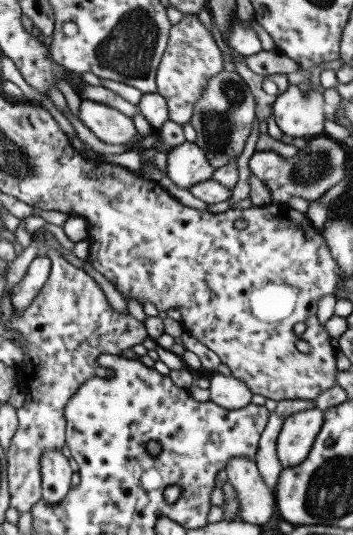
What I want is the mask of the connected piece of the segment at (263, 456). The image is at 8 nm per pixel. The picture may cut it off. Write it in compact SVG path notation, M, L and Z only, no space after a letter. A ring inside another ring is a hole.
M276 412L269 413L253 457L260 479L270 492L274 492L280 472L283 470L275 454L276 438L282 421L282 416L278 416Z

